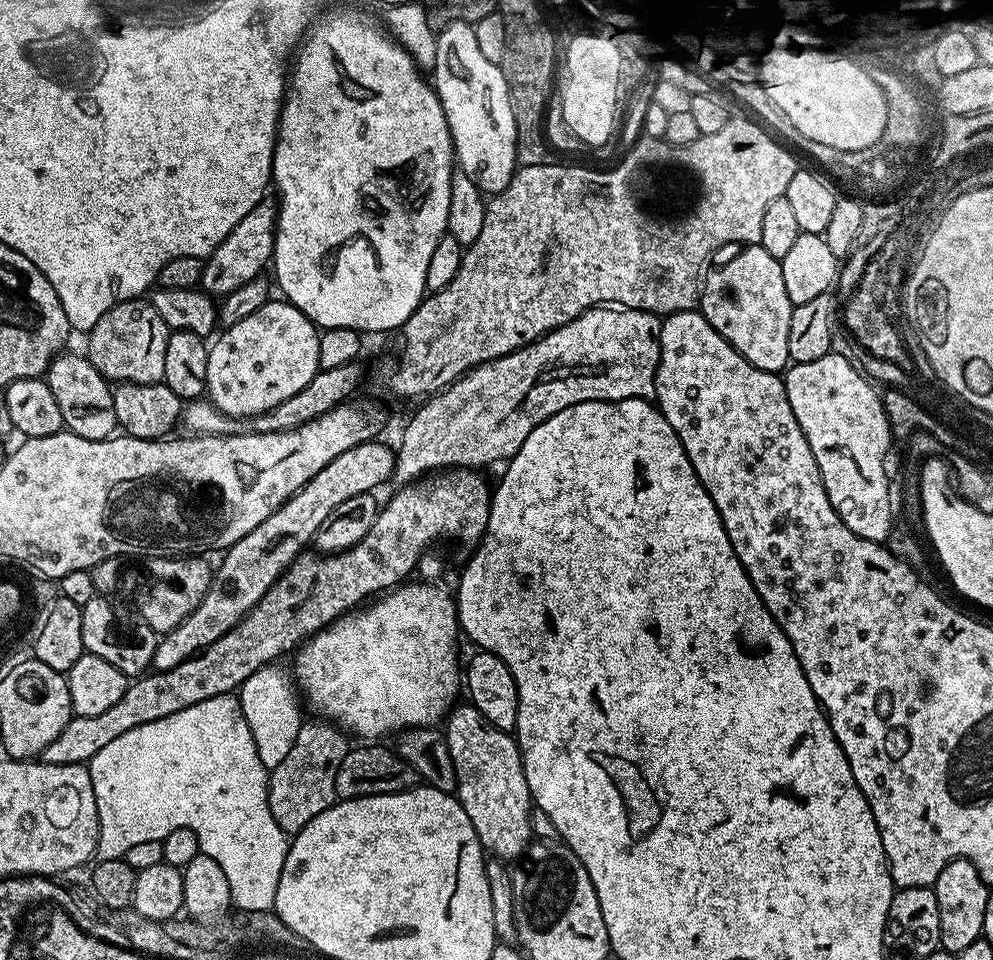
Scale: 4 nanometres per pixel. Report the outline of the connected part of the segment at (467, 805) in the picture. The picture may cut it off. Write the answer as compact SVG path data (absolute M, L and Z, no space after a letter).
M460 702L453 707L446 717L442 731L448 743L450 758L453 759L454 770L457 772L455 795L470 818L480 839L480 845L484 847L485 853L491 854L497 860L515 861L524 855L534 836L531 826L531 812L534 805L530 790L526 786L524 763L520 757L520 748L516 744L515 735L498 730L498 726L486 722L486 718L482 718L482 714L478 714L478 710L470 702Z

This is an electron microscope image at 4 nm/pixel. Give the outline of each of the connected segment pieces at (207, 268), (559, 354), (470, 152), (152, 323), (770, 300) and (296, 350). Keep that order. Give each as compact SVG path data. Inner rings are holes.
M265 198L230 230L230 234L204 260L199 287L213 298L223 298L234 290L246 286L256 276L261 275L272 263L272 251L276 241L276 214L278 204L275 199Z
M597 306L589 308L587 312L584 312L578 318L574 318L570 323L555 328L553 332L546 333L539 340L535 340L533 344L528 344L525 348L519 348L517 352L511 352L497 360L479 364L477 368L471 368L459 380L448 385L443 392L437 392L435 396L425 399L419 405L421 408L413 414L412 421L404 428L404 437L401 438L400 448L398 447L396 452L395 479L404 480L400 482L416 482L423 477L420 476L423 472L436 474L453 466L470 468L484 466L480 464L492 464L495 460L507 461L519 450L522 442L526 442L526 438L530 438L530 430L534 430L534 426L546 422L546 418L558 414L558 410L566 410L578 402L586 402L587 400L634 400L637 398L651 401L656 395L656 371L660 361L661 323L661 317L655 312L643 312L637 308L622 308L619 306Z
M454 20L443 27L436 38L432 85L446 114L453 153L461 173L470 178L485 195L493 196L509 185L518 167L517 124L514 122L504 69L482 55L469 21Z
M140 298L124 300L98 318L87 335L88 346L84 350L88 361L110 382L158 384L164 379L166 346L170 334L171 329L152 303Z
M744 246L721 268L705 275L700 289L699 311L755 368L783 373L789 367L790 314L794 305L782 282L782 266L759 246Z
M269 299L267 304L254 310L250 318L242 318L242 322L223 329L211 341L206 369L207 399L215 408L222 410L228 416L251 418L262 414L278 406L278 402L286 402L286 398L294 398L294 394L298 394L298 390L306 387L310 378L314 378L314 374L320 371L319 345L320 332L317 325L313 324L304 313L299 312L294 305L283 299Z

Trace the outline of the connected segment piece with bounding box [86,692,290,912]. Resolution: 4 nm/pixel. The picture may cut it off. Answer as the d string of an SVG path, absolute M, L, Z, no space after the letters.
M227 692L218 694L214 698L206 698L194 706L186 706L186 710L178 710L178 714L170 714L170 718L158 718L158 722L146 722L142 726L134 726L134 730L126 730L126 734L114 738L107 746L102 746L98 754L89 760L87 765L90 774L90 782L94 786L94 798L96 799L96 817L100 823L100 836L96 840L96 860L119 860L137 844L142 842L163 842L170 830L189 828L200 840L200 851L205 856L214 858L222 866L222 874L226 874L226 882L230 882L230 894L232 904L241 912L271 912L276 907L276 895L278 894L278 878L282 878L282 866L286 862L289 833L283 832L274 822L274 814L270 814L270 802L268 801L268 777L270 772L264 768L255 748L254 738L250 726L247 725L240 705L239 695Z

